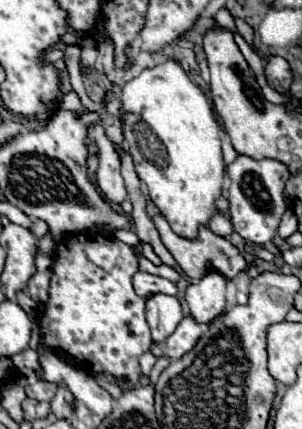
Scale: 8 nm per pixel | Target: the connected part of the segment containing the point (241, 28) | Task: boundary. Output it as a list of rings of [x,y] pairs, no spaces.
[[[235,17],[235,27],[237,27],[237,31],[239,31],[239,35],[253,47],[253,37],[255,37],[255,29],[247,23],[247,21],[243,21],[241,17]]]

